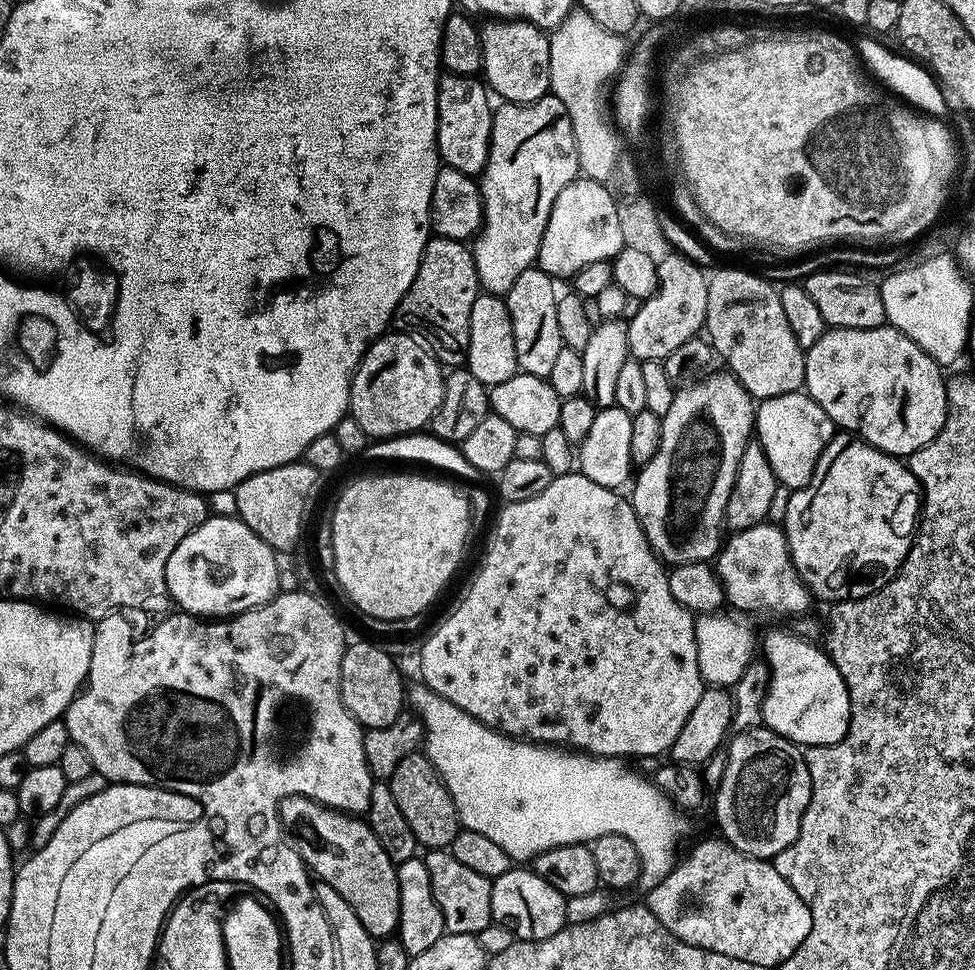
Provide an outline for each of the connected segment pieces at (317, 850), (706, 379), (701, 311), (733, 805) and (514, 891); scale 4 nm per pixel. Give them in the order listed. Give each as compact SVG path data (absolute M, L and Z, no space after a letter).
M287 796L278 805L278 823L285 833L292 835L291 847L296 849L296 855L304 861L304 867L316 880L326 882L346 898L350 910L358 914L358 922L366 926L366 930L373 938L388 938L400 926L400 899L398 898L398 878L396 865L382 850L378 838L370 830L370 826L359 815L341 812L335 808L328 808L305 796Z
M727 370L709 371L692 384L683 385L677 391L674 402L670 402L670 410L666 410L660 422L660 445L654 454L654 458L650 462L646 462L635 473L634 483L631 485L632 496L630 495L630 503L632 509L636 512L638 522L642 526L642 530L646 534L648 544L652 547L653 552L660 557L665 565L675 566L678 564L689 564L690 562L698 562L699 560L708 562L719 553L722 547L722 535L720 536L720 528L725 527L724 511L726 510L726 502L732 493L732 487L736 481L736 473L740 471L740 459L746 450L746 446L754 436L754 401L752 395L742 387L738 382L738 378L733 376Z
M669 254L657 263L659 286L653 296L648 297L638 307L640 307L632 320L629 319L627 340L629 355L639 362L658 360L663 362L667 356L674 354L682 342L697 339L698 333L704 328L704 319L706 318L706 294L708 293L709 277L705 269L700 267L694 261L689 260L681 254Z
M763 726L748 728L744 732L736 732L735 735L731 737L730 743L726 748L724 773L720 779L720 783L715 785L714 792L716 792L716 824L720 827L719 835L727 840L729 844L733 844L740 852L745 852L747 856L756 856L759 860L771 861L782 850L786 850L790 847L794 842L794 838L798 838L802 814L810 802L810 794L812 793L812 787L810 786L810 770L806 770L803 751L801 751L797 745L793 744L791 740L782 738L774 730L770 730Z
M513 866L506 874L502 874L492 881L492 893L490 894L490 910L495 923L511 930L516 940L541 940L558 934L568 924L568 900L550 882L538 878L538 874L532 872L531 867Z

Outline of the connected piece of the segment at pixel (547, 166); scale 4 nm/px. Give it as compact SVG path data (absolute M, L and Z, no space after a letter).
M549 94L543 96L540 100L535 100L532 104L509 104L504 102L493 111L492 140L488 144L488 161L478 180L480 195L484 202L484 219L480 231L476 233L470 244L472 257L476 263L476 273L480 279L481 289L483 289L485 293L494 296L504 296L510 290L510 286L514 286L514 281L518 279L518 274L522 274L522 270L526 270L536 264L536 255L540 249L542 234L546 230L546 222L550 218L550 210L554 206L554 198L558 198L558 194L562 194L562 190L566 190L566 186L571 180L577 179L579 172L580 163L578 162L578 150L576 149L576 143L574 142L572 123L568 117L568 112L564 109L562 102L557 96Z

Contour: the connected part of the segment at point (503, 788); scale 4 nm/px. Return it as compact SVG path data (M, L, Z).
M422 682L418 686L413 692L411 689L406 700L424 726L422 751L438 770L446 790L450 790L450 798L464 828L486 834L486 838L502 846L502 850L513 858L535 858L563 844L591 845L593 840L606 834L622 834L622 838L630 838L630 842L634 842L634 850L638 850L638 884L641 889L658 886L658 882L672 872L678 860L675 856L676 843L683 838L688 824L684 821L685 813L649 777L647 780L631 772L624 765L627 763L615 756L593 756L591 752L505 736L495 728L478 722L454 706L454 702L446 702L446 698L430 690L427 684Z

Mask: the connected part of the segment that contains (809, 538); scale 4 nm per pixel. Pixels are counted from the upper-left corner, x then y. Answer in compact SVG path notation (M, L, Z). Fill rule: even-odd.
M837 434L828 443L826 450L822 450L822 454L814 466L814 474L810 478L810 482L806 486L795 489L789 496L792 497L789 498L788 505L784 508L784 520L782 519L784 537L788 543L788 553L792 559L794 570L800 576L800 581L805 584L809 593L817 601L835 602L837 600L866 598L870 594L882 590L882 586L886 586L896 577L896 571L902 566L909 550L912 549L912 542L918 531L918 521L922 507L920 483L916 481L916 476L909 470L903 459L892 456L889 452L878 450L873 444L867 444L865 440L860 439L855 434Z

